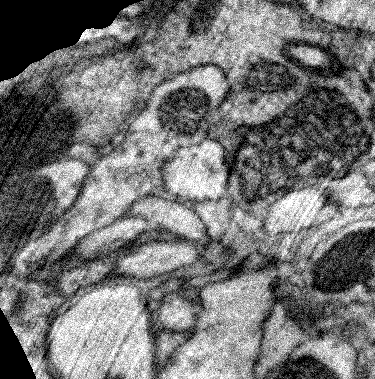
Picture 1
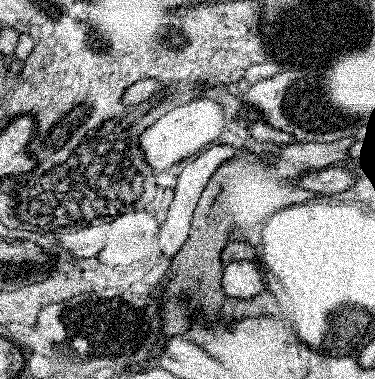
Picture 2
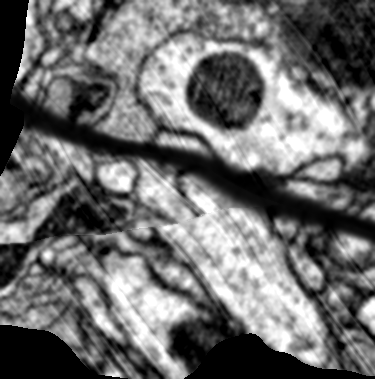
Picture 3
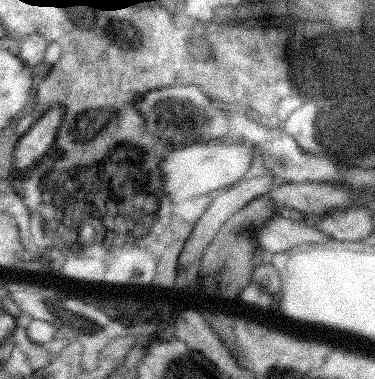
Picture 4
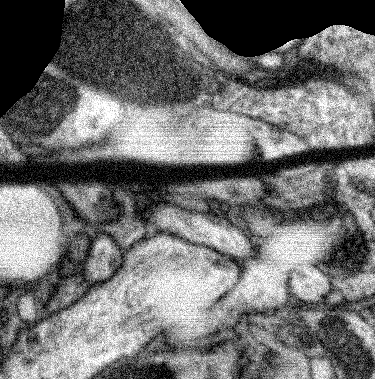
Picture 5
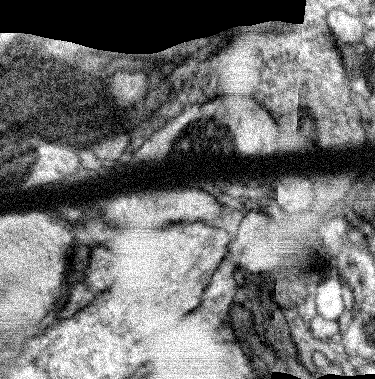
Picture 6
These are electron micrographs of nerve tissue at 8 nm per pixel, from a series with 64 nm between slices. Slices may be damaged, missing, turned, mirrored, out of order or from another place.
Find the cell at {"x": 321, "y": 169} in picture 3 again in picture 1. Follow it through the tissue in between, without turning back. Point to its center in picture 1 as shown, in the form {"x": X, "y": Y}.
{"x": 182, "y": 221}

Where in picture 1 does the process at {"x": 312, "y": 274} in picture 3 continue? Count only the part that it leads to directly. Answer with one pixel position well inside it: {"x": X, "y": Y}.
{"x": 168, "y": 342}

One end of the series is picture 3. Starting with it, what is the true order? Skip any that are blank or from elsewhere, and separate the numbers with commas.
3, 5, 6, 1, 4, 2

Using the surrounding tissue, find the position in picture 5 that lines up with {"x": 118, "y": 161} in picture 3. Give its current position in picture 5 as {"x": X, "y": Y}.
{"x": 320, "y": 270}

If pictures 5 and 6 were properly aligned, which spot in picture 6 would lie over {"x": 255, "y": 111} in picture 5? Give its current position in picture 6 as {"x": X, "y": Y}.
{"x": 216, "y": 85}

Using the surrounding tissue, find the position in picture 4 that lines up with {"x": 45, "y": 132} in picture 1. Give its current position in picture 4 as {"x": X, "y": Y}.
{"x": 302, "y": 75}

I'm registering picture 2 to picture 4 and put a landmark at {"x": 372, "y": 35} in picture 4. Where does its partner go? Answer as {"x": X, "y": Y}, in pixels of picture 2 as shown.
{"x": 349, "y": 3}

